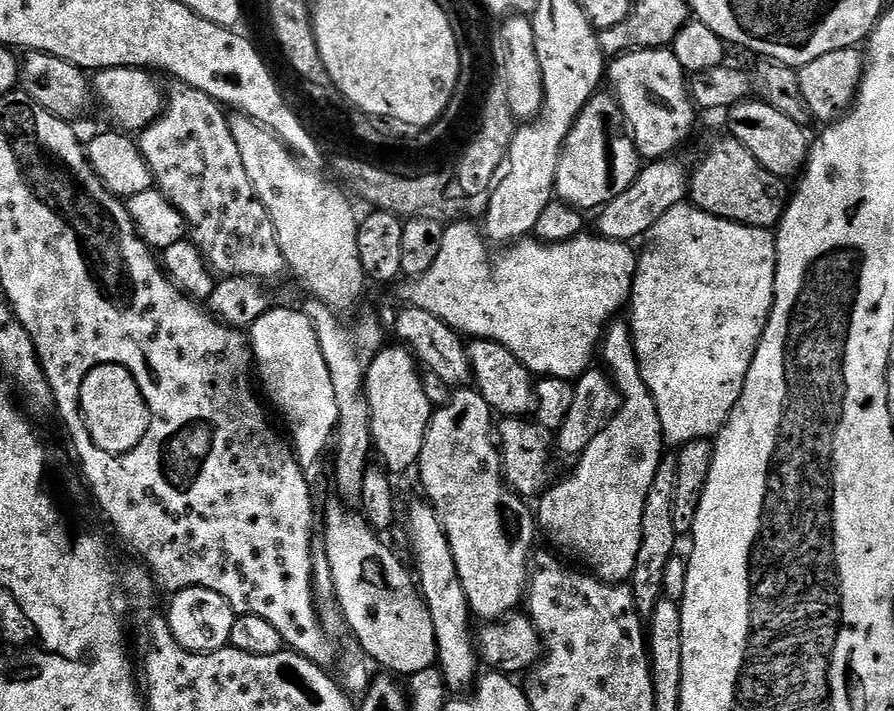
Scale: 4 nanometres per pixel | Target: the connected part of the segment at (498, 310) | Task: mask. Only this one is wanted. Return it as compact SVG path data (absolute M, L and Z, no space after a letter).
M457 220L449 223L442 234L442 250L438 250L438 258L434 258L434 266L430 266L430 270L426 270L426 274L415 277L411 281L412 284L412 300L411 307L427 310L428 313L434 314L434 318L438 318L442 322L446 322L455 332L460 333L464 338L475 338L478 340L493 340L502 346L506 346L506 350L510 350L510 354L514 354L514 358L518 358L518 362L522 362L528 371L537 377L543 378L553 376L554 378L562 378L563 380L571 380L573 382L580 379L583 372L593 367L594 360L592 355L597 355L598 349L601 347L604 333L609 324L617 319L616 316L620 312L620 307L627 305L632 299L632 283L636 277L636 266L638 263L637 253L632 253L633 245L622 240L607 240L606 237L599 234L581 234L570 238L566 242L558 242L557 244L546 244L535 238L525 238L517 240L511 246L505 247L504 252L496 261L493 262L488 257L489 241L486 239L483 231L479 227L475 228L472 220Z

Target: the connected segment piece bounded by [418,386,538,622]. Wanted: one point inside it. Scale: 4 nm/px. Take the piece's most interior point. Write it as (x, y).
(490, 530)

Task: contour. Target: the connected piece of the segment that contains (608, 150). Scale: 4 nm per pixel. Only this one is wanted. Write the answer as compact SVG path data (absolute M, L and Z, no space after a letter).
M597 94L592 96L590 102L586 102L586 106L580 111L580 116L574 122L564 148L560 151L555 195L571 208L599 210L614 198L618 198L618 194L630 190L630 186L638 178L641 167L642 157L636 150L636 139L626 127L626 121L616 97L611 94L605 94L605 96Z

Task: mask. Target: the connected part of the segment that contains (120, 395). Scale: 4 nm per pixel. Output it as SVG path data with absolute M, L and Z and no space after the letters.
M120 362L92 364L86 370L78 388L78 414L88 436L88 456L132 456L150 434L148 406Z

